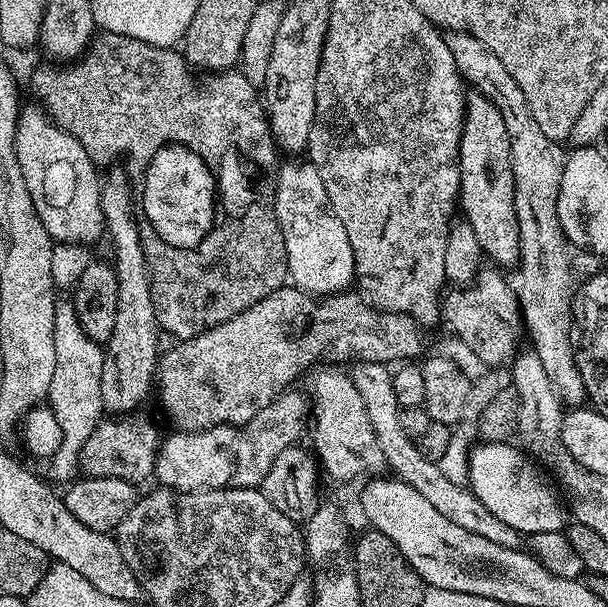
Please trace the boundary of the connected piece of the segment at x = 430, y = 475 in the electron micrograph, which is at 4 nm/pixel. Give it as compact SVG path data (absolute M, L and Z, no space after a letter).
M369 361L355 362L350 369L352 382L363 397L363 405L370 418L370 425L374 428L375 438L378 439L383 451L385 464L395 472L399 480L406 482L418 495L423 495L446 519L489 539L498 546L507 549L520 549L522 535L513 525L508 525L498 519L490 510L481 503L473 492L464 485L454 484L446 478L437 462L428 460L420 451L417 442L409 439L399 424L400 404L394 396L394 387L391 370L382 364L370 363Z

